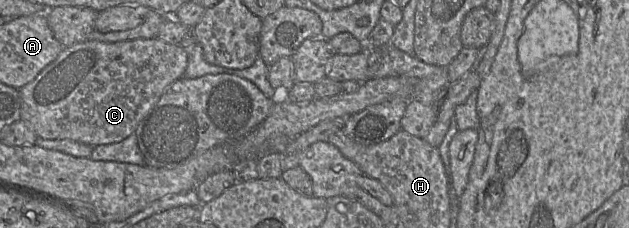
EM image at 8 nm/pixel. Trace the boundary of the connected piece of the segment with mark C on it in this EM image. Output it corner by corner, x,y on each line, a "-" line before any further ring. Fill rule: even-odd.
158,38
114,43
86,40
64,48
33,81
19,89
20,120
43,139
69,139
92,147
118,143
135,132
167,88
183,77
187,65
188,54
180,45
168,44

